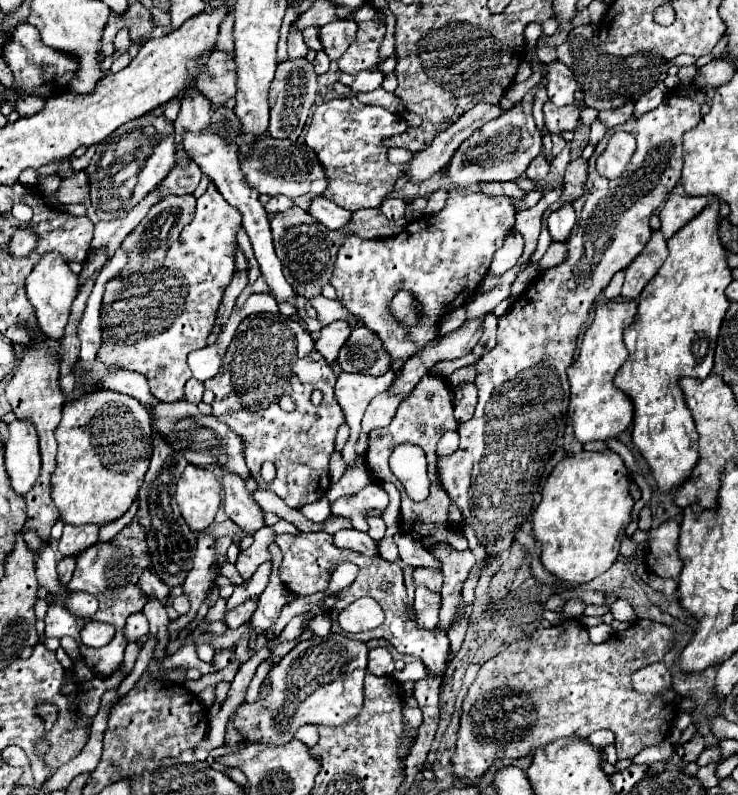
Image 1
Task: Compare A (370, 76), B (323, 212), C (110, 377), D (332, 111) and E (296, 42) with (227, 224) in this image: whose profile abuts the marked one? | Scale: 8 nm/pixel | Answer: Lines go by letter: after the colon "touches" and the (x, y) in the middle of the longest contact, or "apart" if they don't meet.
A: apart
B: apart
C: touches (141, 374)
D: apart
E: apart

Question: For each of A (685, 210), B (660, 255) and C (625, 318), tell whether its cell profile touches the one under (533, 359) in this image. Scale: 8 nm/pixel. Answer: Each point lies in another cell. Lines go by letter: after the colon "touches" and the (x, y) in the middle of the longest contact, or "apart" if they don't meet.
A: touches (665, 200)
B: touches (640, 252)
C: touches (568, 387)

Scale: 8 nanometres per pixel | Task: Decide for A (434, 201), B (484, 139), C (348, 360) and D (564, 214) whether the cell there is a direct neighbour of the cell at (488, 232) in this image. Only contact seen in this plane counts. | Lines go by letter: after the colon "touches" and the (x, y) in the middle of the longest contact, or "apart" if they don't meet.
A: touches (441, 209)
B: touches (463, 188)
C: touches (381, 342)
D: apart

